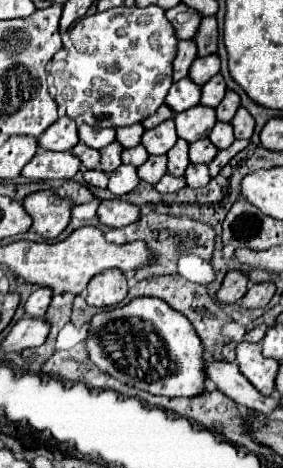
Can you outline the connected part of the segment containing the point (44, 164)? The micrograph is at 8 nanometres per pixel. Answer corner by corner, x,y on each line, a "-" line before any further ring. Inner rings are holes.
38,152
24,168
22,168
22,176
28,180
70,180
74,178
74,174
80,170
80,162
76,156
72,156
70,152

